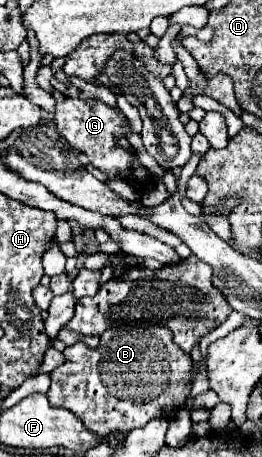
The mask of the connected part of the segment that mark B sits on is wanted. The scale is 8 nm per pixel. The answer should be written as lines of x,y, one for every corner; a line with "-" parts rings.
121,326
109,328
101,334
97,348
89,348
85,342
77,342
63,350
65,362
49,374
51,388
47,398
53,406
73,412
87,430
97,436
107,436
113,430
135,430
149,420
165,414
171,416
179,410
189,394
189,370
193,360
175,346
169,328
165,326

